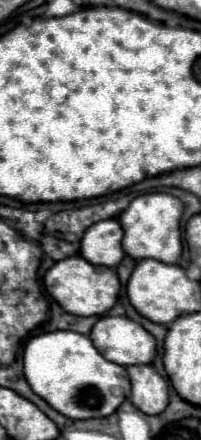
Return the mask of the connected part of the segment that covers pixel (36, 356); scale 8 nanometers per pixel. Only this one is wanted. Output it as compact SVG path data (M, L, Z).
M50 331L34 335L24 345L22 361L24 377L34 393L38 393L38 397L42 397L52 409L58 409L58 413L70 419L108 417L130 393L126 367L106 361L98 349L94 349L90 337L82 333Z

